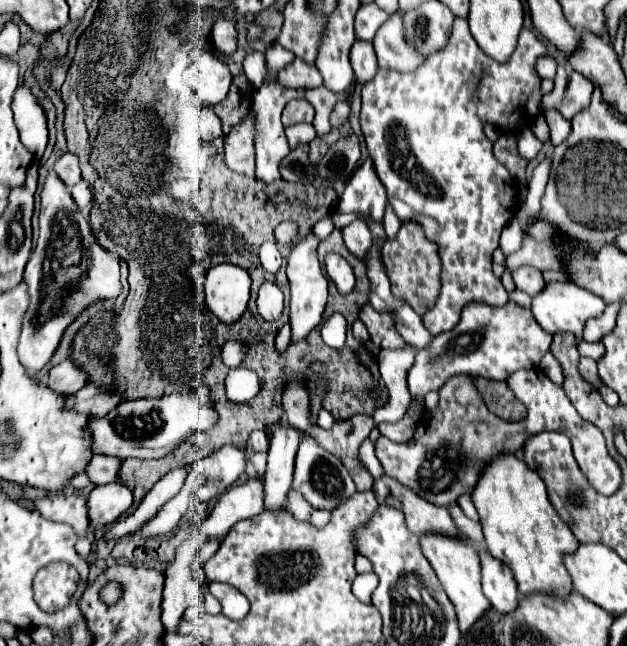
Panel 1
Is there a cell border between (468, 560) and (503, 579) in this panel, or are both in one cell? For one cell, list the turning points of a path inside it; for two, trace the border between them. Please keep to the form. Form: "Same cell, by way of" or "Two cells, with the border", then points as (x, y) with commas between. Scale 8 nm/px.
Two cells, with the border (479, 548), (478, 555), (481, 559), (482, 568), (482, 591), (492, 607)

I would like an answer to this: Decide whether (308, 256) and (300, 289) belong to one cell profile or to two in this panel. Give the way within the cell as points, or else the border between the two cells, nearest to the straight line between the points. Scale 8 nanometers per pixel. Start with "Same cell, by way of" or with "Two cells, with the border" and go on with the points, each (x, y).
Same cell, by way of (302, 273)

